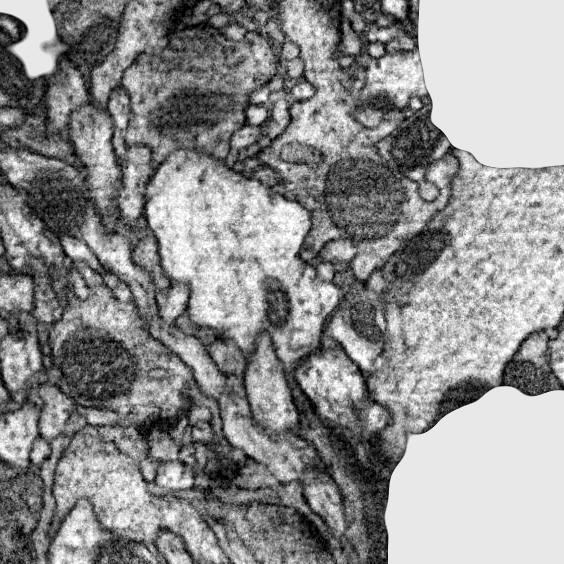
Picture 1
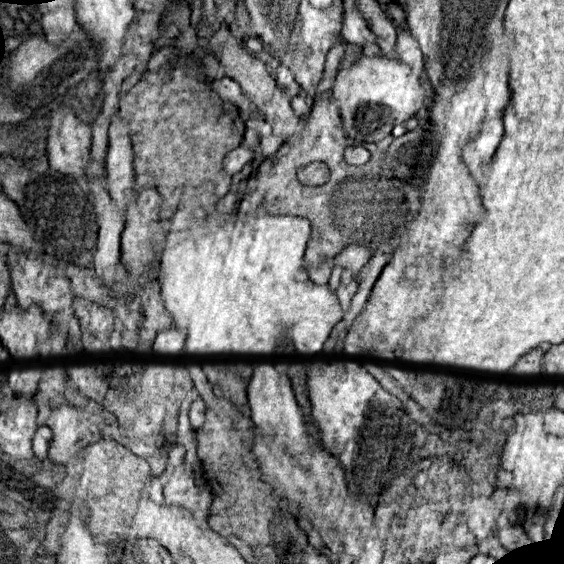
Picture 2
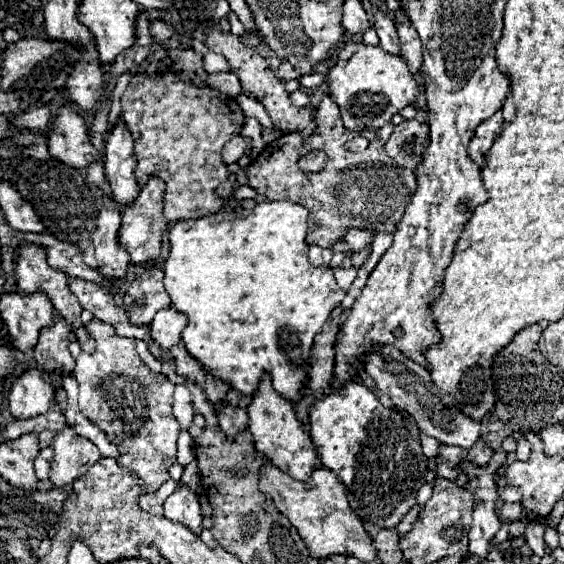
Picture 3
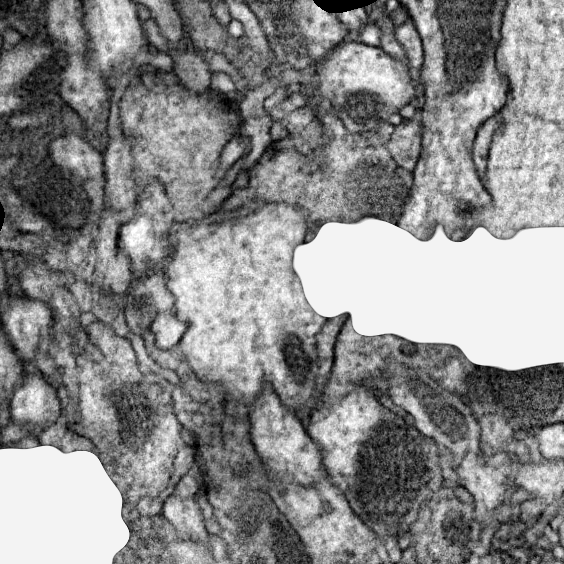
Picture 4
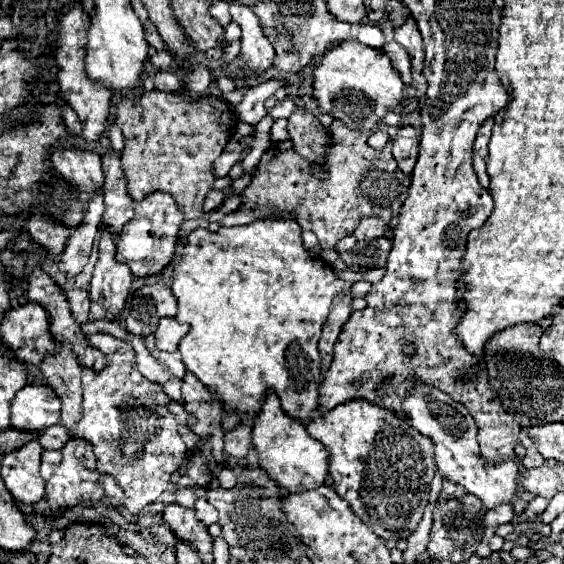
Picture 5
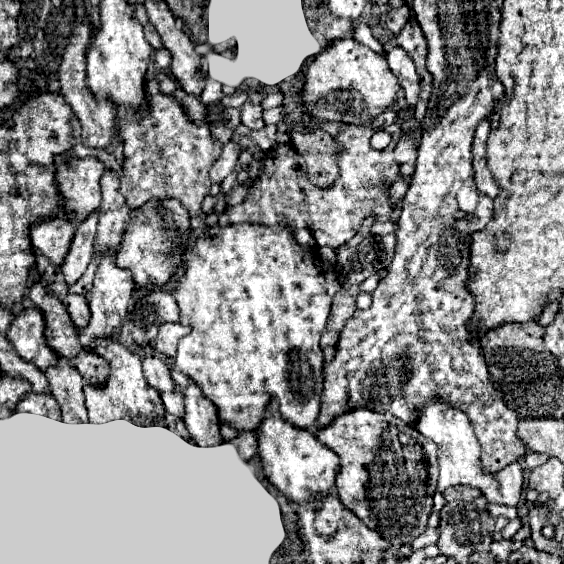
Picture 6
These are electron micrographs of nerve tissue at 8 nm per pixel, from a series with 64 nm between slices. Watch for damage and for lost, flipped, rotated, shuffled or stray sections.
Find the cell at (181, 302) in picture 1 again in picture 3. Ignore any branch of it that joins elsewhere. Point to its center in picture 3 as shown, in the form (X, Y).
(167, 328)

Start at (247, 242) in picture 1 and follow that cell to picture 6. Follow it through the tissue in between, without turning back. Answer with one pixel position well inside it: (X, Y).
(257, 305)

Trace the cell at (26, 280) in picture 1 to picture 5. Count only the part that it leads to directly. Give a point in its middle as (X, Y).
(25, 331)

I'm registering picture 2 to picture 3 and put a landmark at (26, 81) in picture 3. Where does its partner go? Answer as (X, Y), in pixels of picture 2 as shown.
(26, 92)

